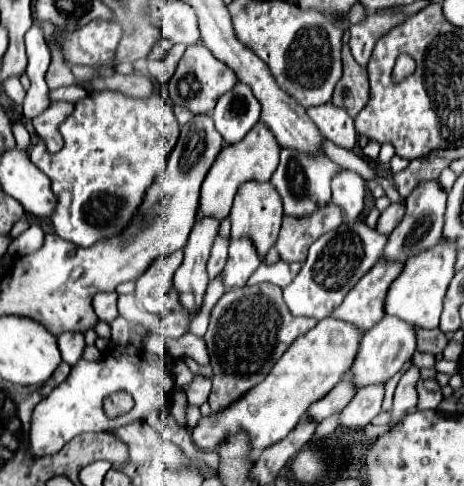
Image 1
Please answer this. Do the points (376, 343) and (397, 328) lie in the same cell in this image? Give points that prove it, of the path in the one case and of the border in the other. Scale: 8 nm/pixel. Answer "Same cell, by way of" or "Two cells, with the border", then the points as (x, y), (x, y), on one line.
Same cell, by way of (385, 332)

